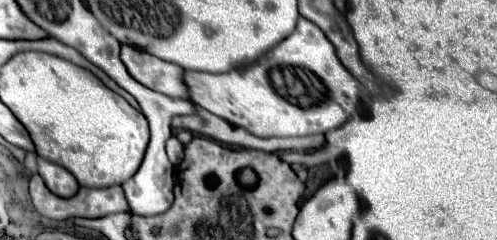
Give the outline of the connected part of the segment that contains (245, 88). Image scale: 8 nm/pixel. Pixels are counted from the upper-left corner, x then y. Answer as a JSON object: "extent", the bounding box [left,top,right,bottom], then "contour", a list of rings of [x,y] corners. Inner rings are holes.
{"extent":[183,17,361,137],"contour":[[[303,17],[297,21],[295,31],[287,39],[283,39],[283,43],[279,43],[275,51],[269,51],[263,59],[265,61],[259,61],[259,65],[267,69],[263,69],[261,75],[257,67],[253,67],[251,71],[249,69],[229,71],[221,75],[185,71],[183,81],[187,85],[189,99],[195,105],[207,109],[209,113],[229,121],[231,125],[243,127],[249,133],[259,135],[259,137],[303,137],[303,135],[327,133],[323,129],[341,127],[361,103],[361,89],[359,89],[357,79],[351,77],[351,73],[341,65],[341,61],[335,55],[335,49],[325,39],[323,31],[319,31],[315,23]],[[287,65],[309,69],[311,73],[315,73],[319,81],[323,81],[325,85],[325,95],[319,95],[319,101],[311,101],[307,105],[301,105],[301,103],[293,105],[287,99],[283,99],[273,89],[265,71],[269,71],[271,67],[287,67]],[[249,73],[251,73],[251,79],[249,79]]]}

